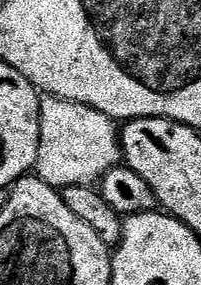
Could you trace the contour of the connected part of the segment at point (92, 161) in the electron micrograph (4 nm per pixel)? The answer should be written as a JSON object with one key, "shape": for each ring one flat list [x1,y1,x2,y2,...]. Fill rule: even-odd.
{"shape":[[49,95,41,98,41,135,36,176,59,191,77,185,97,186,103,175,119,168,120,133,114,119,84,104]]}

